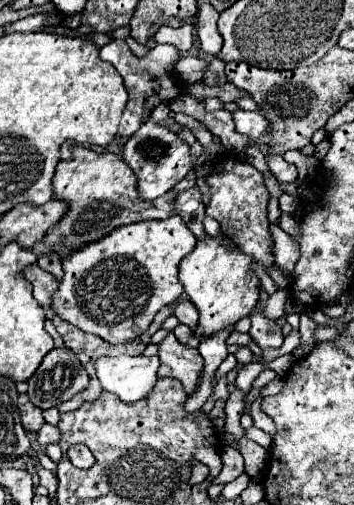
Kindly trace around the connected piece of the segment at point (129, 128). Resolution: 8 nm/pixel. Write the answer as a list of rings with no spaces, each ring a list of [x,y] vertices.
[[[114,39],[114,41],[110,41],[108,45],[104,45],[100,49],[100,57],[102,57],[102,61],[108,61],[108,63],[112,63],[118,69],[118,73],[122,75],[124,85],[126,85],[126,89],[130,93],[126,109],[124,109],[124,113],[120,117],[118,135],[130,137],[132,133],[136,133],[140,129],[144,115],[148,115],[156,105],[168,103],[168,101],[172,101],[174,97],[180,95],[180,79],[178,79],[178,75],[174,71],[174,65],[182,57],[180,57],[180,49],[174,47],[174,45],[158,43],[144,57],[136,57],[130,51],[130,47],[126,45],[124,39]]]

